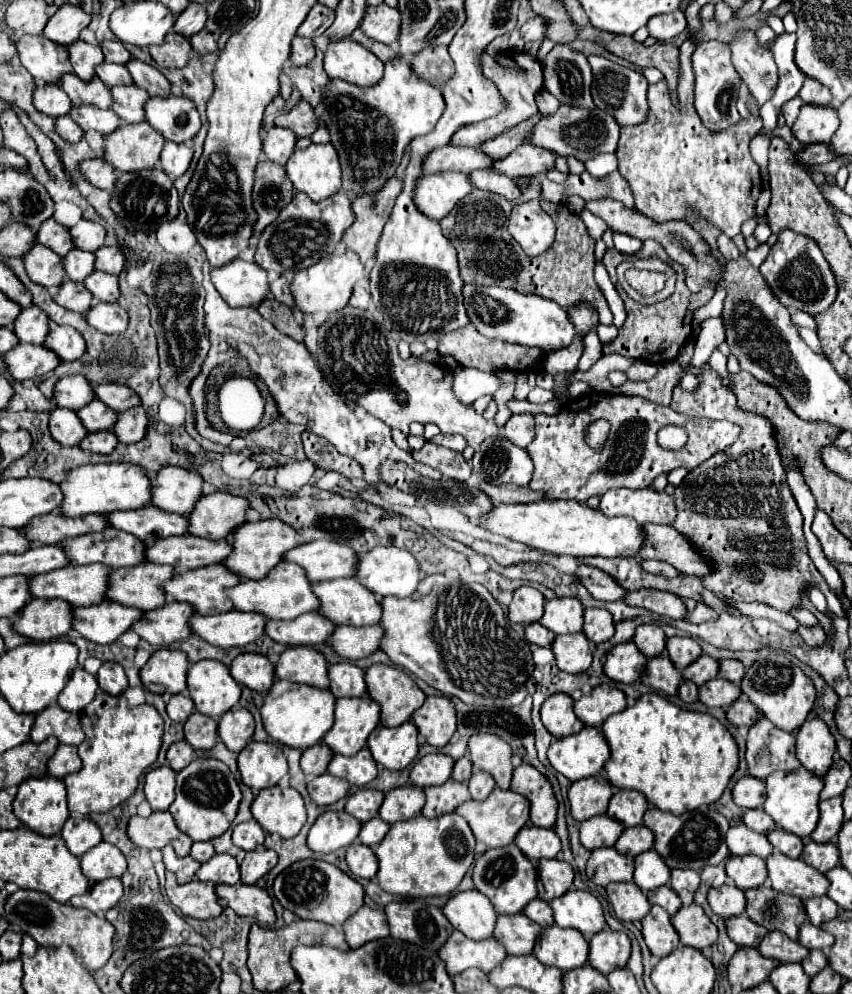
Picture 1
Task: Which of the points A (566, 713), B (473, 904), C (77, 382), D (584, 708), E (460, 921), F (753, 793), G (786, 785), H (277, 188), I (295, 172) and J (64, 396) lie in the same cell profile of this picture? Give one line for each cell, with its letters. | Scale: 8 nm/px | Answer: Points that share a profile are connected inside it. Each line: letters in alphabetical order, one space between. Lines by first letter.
A
B E
C J
D
F
G
H
I

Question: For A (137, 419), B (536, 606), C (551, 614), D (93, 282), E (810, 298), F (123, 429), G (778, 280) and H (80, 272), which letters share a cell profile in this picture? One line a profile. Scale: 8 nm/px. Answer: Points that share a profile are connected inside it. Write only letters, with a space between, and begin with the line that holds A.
A F
B
C
D
E G
H

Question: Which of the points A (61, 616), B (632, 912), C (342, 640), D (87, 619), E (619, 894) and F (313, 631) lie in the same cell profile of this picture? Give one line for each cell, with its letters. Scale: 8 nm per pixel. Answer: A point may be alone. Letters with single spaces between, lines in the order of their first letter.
A
B E
C
D
F

